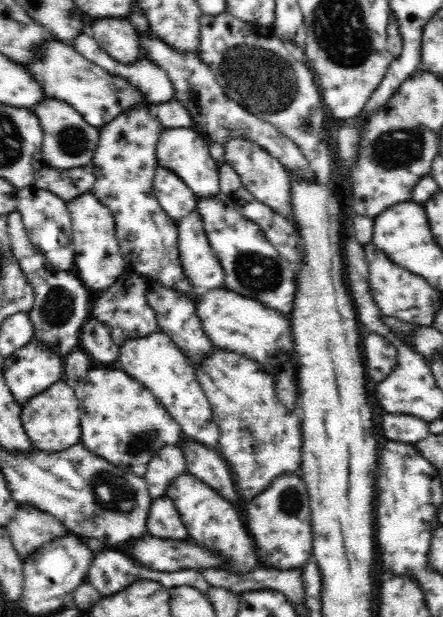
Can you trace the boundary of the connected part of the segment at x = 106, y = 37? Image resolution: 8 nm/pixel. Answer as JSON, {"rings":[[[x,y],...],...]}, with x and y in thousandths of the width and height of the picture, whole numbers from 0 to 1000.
{"rings":[[[287,26],[210,29],[196,52],[246,91],[273,102],[291,105],[314,92],[312,53]]]}

